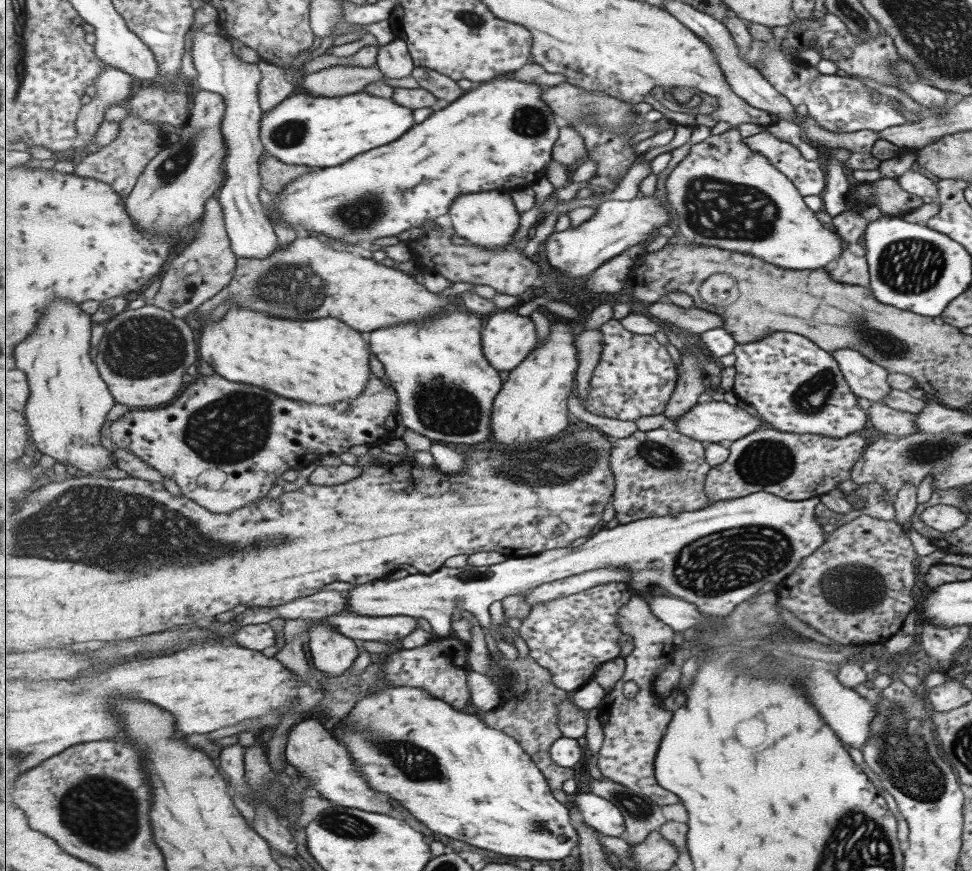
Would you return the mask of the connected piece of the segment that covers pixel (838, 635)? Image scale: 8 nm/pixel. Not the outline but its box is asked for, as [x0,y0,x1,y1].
[776,515,918,645]

